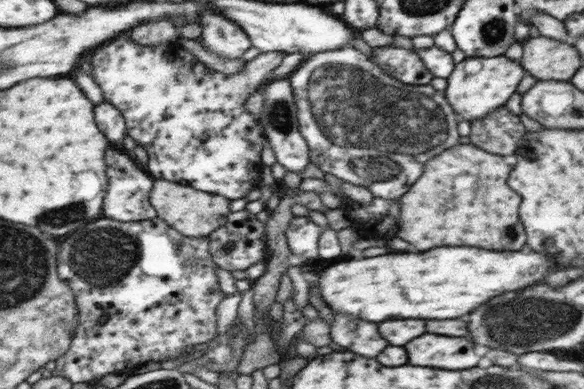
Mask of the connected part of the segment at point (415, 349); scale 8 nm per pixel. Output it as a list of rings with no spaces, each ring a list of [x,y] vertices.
[[[422,334],[410,340],[404,348],[408,354],[408,364],[418,364],[428,368],[462,370],[462,368],[472,368],[478,362],[474,346],[466,338]]]

